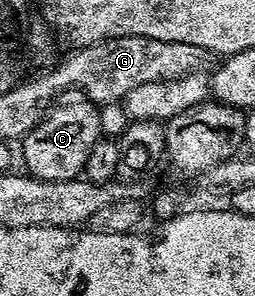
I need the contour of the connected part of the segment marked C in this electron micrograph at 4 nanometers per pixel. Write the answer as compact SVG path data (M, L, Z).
M77 89L58 94L55 106L42 114L41 120L22 138L23 165L38 181L73 181L84 172L89 153L101 140L100 106L93 104Z

